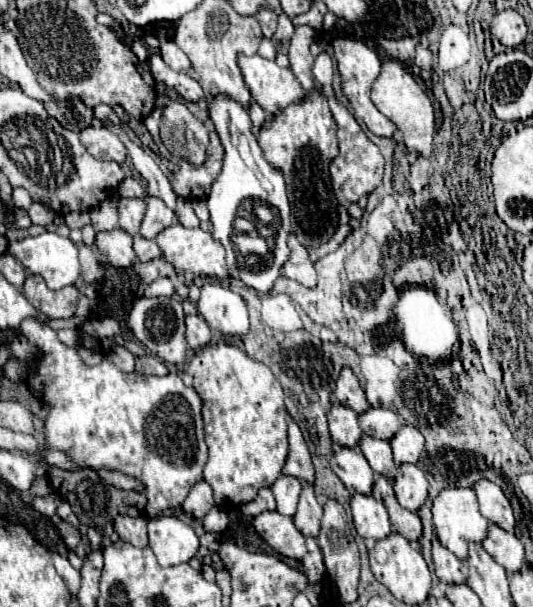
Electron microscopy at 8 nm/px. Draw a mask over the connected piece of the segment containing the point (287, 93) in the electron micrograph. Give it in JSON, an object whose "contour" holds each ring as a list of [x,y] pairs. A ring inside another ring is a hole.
{"contour":[[[239,55],[239,69],[251,97],[269,113],[279,113],[281,107],[299,101],[305,93],[291,69],[279,67],[275,61],[267,61],[261,55]]]}

